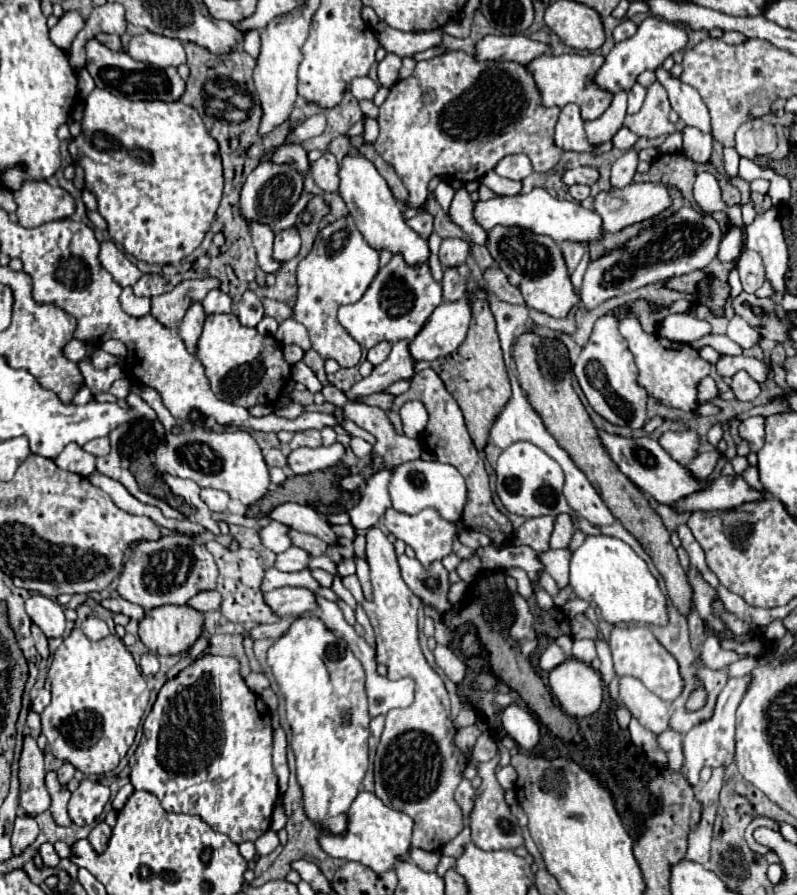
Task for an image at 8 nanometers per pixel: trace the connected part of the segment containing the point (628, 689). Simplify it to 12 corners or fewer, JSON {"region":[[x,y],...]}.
{"region":[[620,676],[620,698],[654,734],[668,728],[666,702],[638,678]]}

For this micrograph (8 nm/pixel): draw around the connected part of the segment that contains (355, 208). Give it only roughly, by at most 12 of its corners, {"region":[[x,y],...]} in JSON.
{"region":[[364,156],[340,164],[340,196],[374,250],[428,262],[430,248]]}

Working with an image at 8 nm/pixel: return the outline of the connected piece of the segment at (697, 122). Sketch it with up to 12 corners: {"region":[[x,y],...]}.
{"region":[[666,70],[658,82],[686,126],[710,132],[708,108],[694,88]]}

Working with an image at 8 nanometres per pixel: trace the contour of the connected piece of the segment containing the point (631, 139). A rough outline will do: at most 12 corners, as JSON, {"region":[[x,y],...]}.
{"region":[[628,128],[614,134],[616,148],[630,150],[638,136]]}

